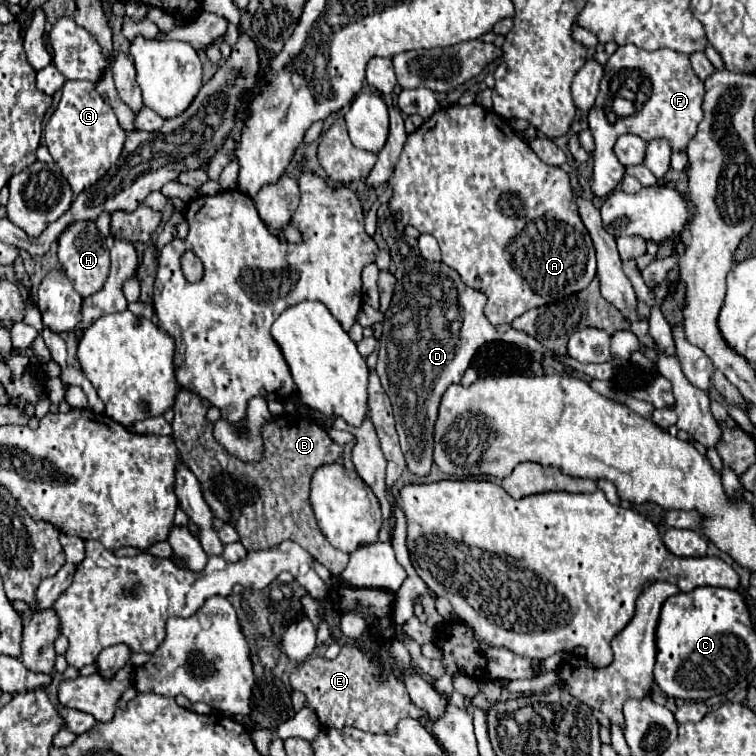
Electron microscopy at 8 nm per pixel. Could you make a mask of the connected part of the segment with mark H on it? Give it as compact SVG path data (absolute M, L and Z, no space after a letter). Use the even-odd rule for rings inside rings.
M75 221L57 239L59 263L63 265L69 281L73 283L75 291L81 297L89 297L89 295L97 293L103 287L103 283L107 281L107 275L109 275L109 247L103 245L103 243L107 243L107 237L99 233L95 221Z

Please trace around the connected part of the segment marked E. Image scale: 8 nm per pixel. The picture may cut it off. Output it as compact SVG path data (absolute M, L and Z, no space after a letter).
M357 645L341 647L341 653L333 661L325 661L317 655L299 663L291 673L291 687L305 693L307 707L317 713L323 727L355 727L367 733L391 733L405 717L425 717L425 713L411 703L403 683Z

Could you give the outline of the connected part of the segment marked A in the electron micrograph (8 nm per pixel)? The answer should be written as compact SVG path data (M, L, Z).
M471 103L465 107L463 105L443 107L443 109L435 111L435 115L429 117L417 131L413 131L407 137L407 143L403 147L399 163L387 185L393 191L393 195L389 199L389 209L401 217L403 225L413 225L421 233L435 235L435 239L439 241L441 253L443 253L443 263L449 265L451 269L455 269L461 275L461 279L465 281L465 285L479 289L487 295L485 315L493 327L497 327L501 323L511 323L515 317L523 315L525 311L529 311L533 307L541 307L541 305L549 303L551 299L557 301L557 299L563 299L565 295L577 293L577 291L585 289L589 285L589 281L595 277L595 247L593 247L593 241L579 217L575 195L569 185L569 175L561 167L543 163L533 153L533 149L521 137L517 137L517 133L513 131L513 127L509 125L507 119L503 119L501 115L495 115L495 111L483 109L477 103Z

